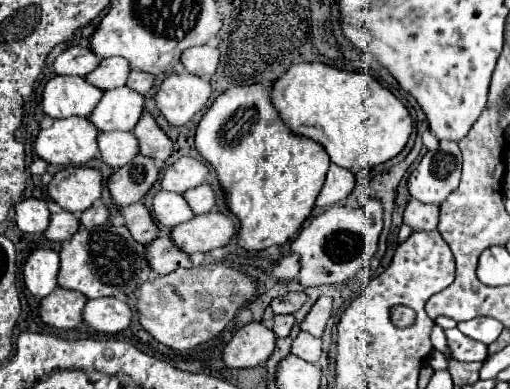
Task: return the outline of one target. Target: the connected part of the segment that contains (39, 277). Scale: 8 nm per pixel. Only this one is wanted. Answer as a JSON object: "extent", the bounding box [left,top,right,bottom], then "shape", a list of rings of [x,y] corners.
{"extent":[24,248,60,298],"shape":[[[40,248],[30,254],[24,264],[24,284],[26,288],[44,298],[58,286],[58,272],[60,272],[60,258],[54,250]]]}

